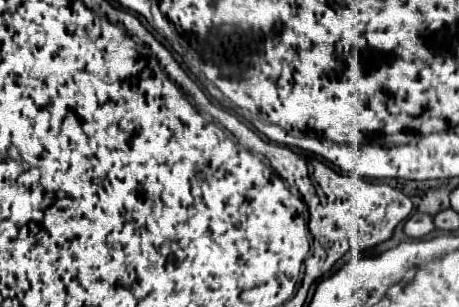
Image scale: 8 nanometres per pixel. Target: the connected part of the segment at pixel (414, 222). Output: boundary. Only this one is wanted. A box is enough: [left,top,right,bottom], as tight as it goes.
[405,214,435,238]

